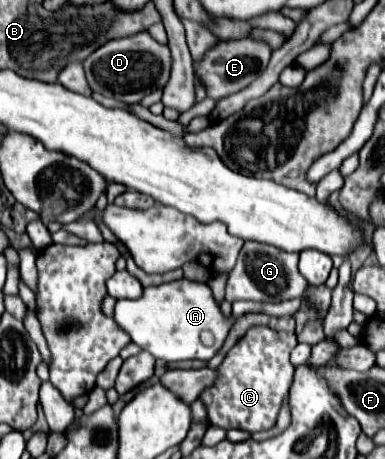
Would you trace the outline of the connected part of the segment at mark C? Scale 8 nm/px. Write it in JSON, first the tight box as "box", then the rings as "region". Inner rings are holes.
{"box":[201,326,295,434],"region":[[[265,326],[249,328],[247,334],[227,352],[223,364],[217,368],[221,370],[221,382],[201,394],[201,400],[207,406],[209,422],[225,430],[237,428],[251,434],[269,430],[275,424],[293,382],[295,366],[289,362],[289,354],[295,346],[295,334],[275,332]]]}

